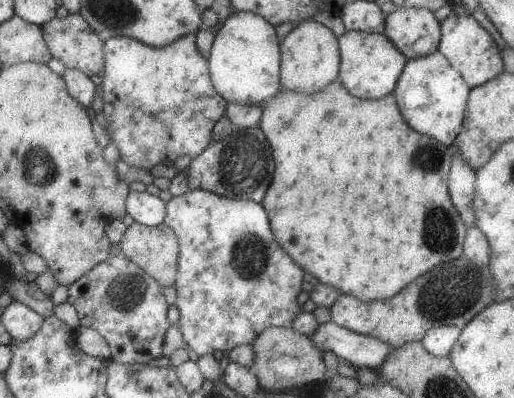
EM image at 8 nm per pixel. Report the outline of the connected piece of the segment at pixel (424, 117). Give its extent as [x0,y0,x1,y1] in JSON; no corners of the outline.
[394,51,470,147]

